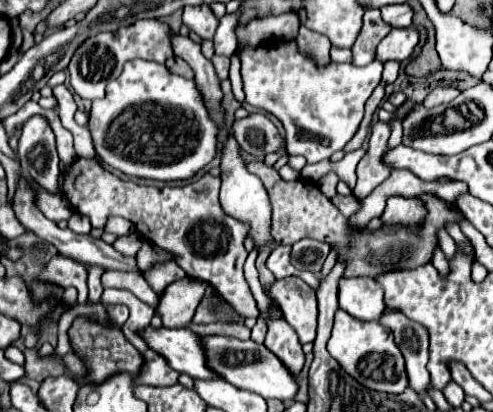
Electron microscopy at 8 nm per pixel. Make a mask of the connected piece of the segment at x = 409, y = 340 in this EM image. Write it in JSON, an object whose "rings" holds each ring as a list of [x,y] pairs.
{"rings":[[[387,312],[379,318],[383,326],[387,326],[393,336],[395,344],[399,346],[403,358],[405,358],[405,368],[409,376],[409,388],[413,388],[417,394],[427,394],[431,390],[429,384],[429,332],[425,326],[411,322],[407,316],[401,312]]]}

